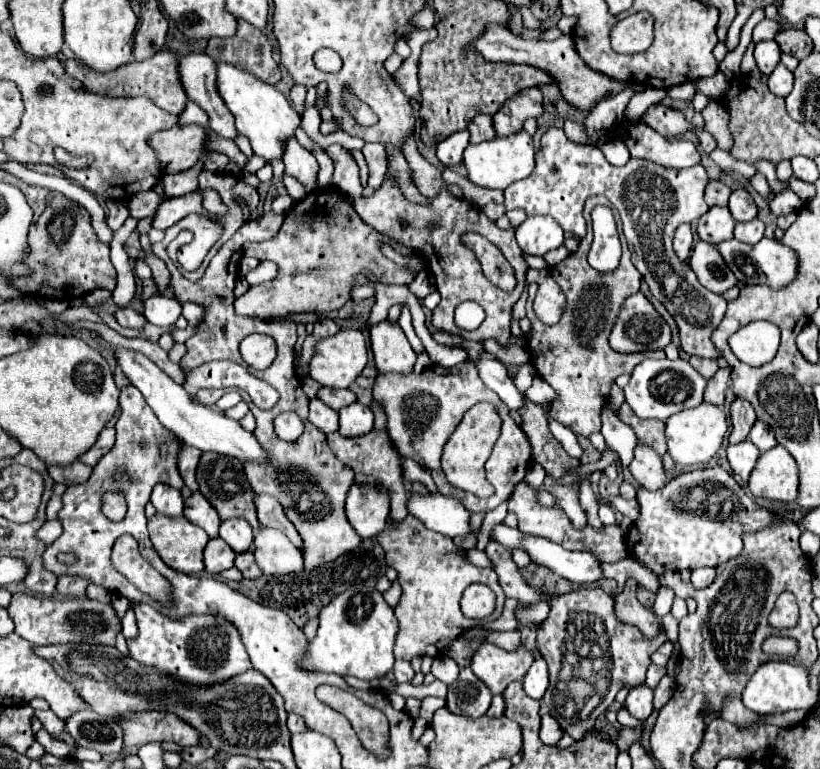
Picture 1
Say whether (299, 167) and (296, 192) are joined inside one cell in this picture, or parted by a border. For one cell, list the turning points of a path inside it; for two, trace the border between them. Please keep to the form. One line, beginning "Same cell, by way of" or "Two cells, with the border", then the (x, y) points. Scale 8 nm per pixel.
Two cells, with the border (285, 173), (294, 176), (297, 180), (299, 180), (299, 182), (302, 182), (305, 185), (306, 193)

